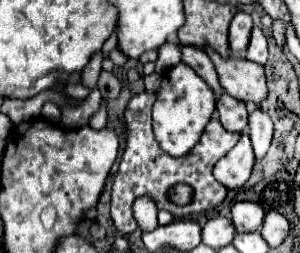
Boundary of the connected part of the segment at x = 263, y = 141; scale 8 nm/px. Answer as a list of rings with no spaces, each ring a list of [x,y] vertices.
[[[256,108],[250,114],[250,120],[248,120],[248,136],[252,140],[256,160],[264,158],[264,154],[270,148],[270,140],[272,140],[272,120],[270,120],[270,116],[264,110]]]

